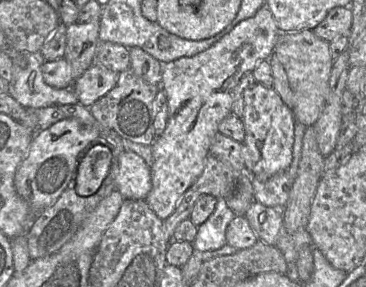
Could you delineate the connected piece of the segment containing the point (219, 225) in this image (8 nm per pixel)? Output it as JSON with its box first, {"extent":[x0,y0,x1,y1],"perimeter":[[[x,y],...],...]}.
{"extent":[193,198,235,251],"perimeter":[[[217,198],[214,212],[198,226],[197,235],[193,241],[194,250],[212,251],[226,245],[226,228],[235,216],[227,206],[226,198]]]}

